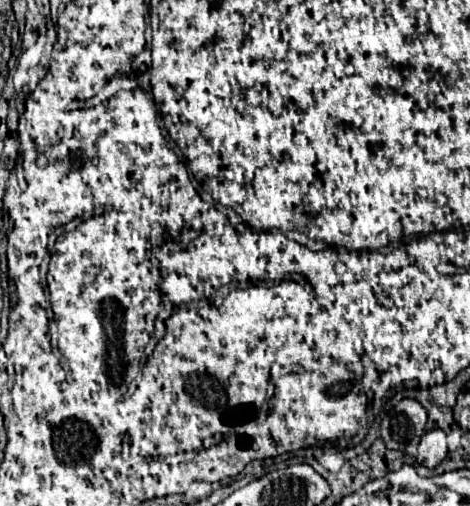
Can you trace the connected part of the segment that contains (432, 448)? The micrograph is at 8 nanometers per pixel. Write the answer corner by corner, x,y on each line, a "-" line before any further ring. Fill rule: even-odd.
434,429
422,435
422,441
418,443
418,455
416,455
416,461
420,465
434,469
446,455
448,455
446,433
442,429

